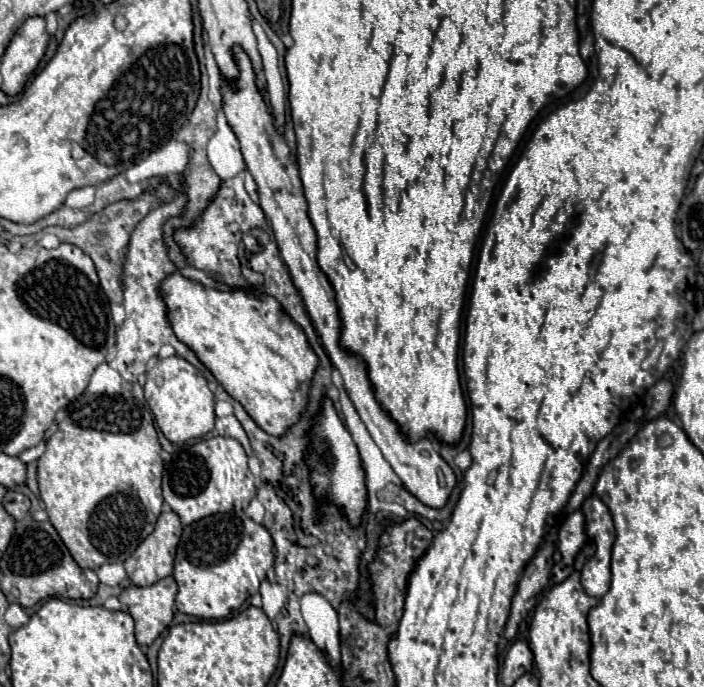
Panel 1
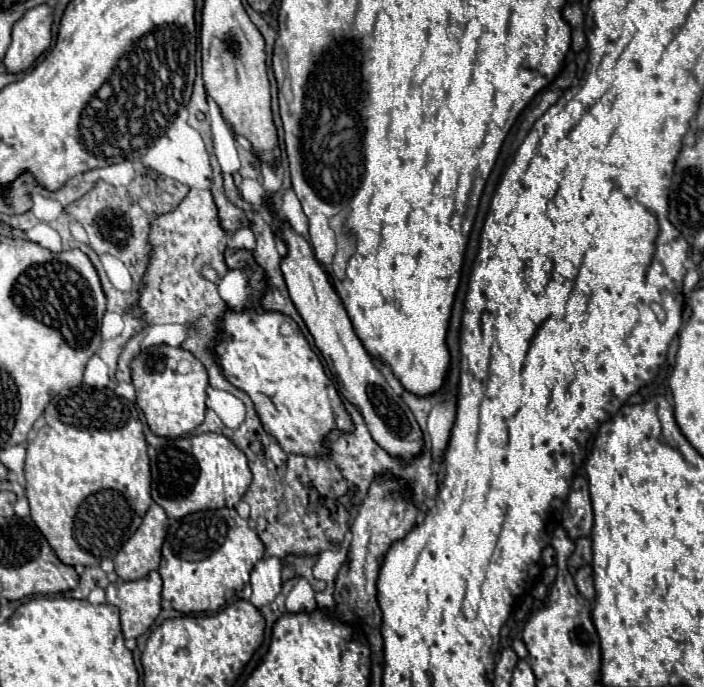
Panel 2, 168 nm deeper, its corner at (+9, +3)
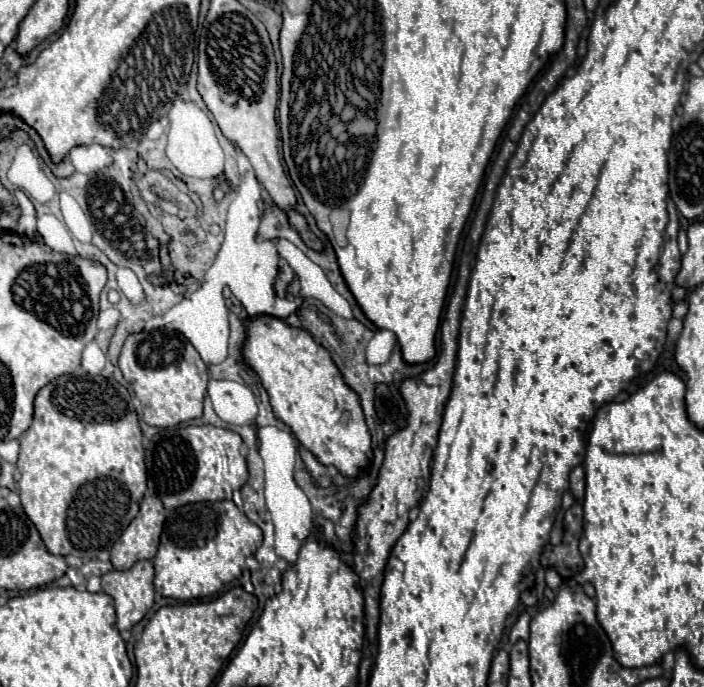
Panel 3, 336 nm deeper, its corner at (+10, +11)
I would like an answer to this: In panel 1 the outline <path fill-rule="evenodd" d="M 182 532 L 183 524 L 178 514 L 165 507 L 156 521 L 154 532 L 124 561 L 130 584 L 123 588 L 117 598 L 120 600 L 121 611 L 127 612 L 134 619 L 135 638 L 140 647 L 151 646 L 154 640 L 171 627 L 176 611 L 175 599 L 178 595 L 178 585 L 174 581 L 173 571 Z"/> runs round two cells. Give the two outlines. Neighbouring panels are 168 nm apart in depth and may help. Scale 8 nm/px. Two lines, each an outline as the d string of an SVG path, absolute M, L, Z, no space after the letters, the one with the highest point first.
M164 508L158 521L156 521L154 532L138 545L138 548L124 561L124 568L127 572L129 582L136 586L151 586L162 578L173 575L175 554L181 535L183 524L178 514L169 508Z
M173 575L162 578L159 582L151 584L151 586L136 586L130 583L117 596L120 600L121 611L127 612L134 619L135 638L140 647L149 647L154 640L157 640L163 632L171 627L174 618L175 599L178 595L178 585L174 581Z

